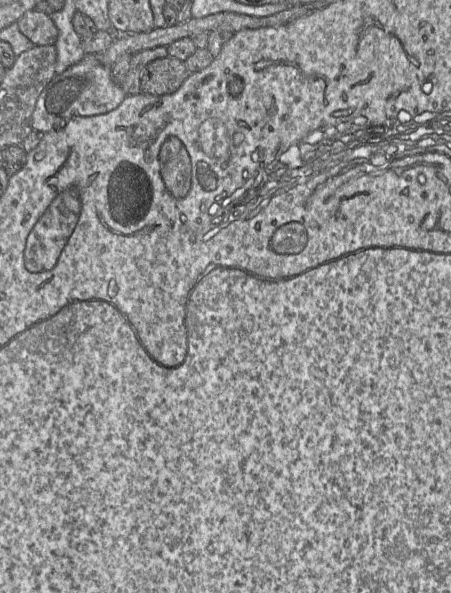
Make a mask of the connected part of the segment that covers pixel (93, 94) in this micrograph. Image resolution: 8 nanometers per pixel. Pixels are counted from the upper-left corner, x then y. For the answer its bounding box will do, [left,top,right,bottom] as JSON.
[32,54,126,133]

